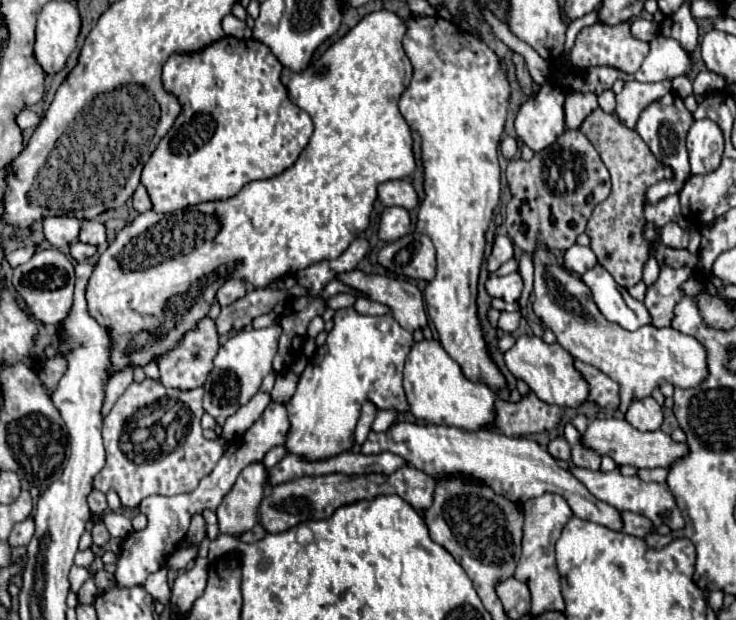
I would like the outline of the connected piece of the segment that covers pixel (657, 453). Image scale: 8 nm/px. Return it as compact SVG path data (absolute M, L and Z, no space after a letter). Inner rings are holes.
M601 418L593 420L583 434L585 444L591 446L601 456L611 456L619 466L629 464L635 468L671 468L677 460L689 456L689 444L675 442L669 434L657 430L657 432L639 432L633 428L625 418Z

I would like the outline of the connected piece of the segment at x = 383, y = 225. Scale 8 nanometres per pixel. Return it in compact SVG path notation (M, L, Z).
M393 206L393 208L385 208L381 214L381 222L379 222L379 236L381 240L397 240L399 236L405 236L411 230L411 214L405 208Z

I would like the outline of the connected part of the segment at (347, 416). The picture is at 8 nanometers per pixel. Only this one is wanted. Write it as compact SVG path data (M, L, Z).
M351 308L337 310L333 316L333 322L335 322L335 326L327 336L327 342L321 348L317 348L315 356L309 360L307 368L301 374L297 392L287 402L291 430L287 434L285 446L291 454L301 454L309 460L337 456L337 454L353 448L355 424L361 416L361 406L367 400L383 410L395 410L397 414L409 412L409 404L405 400L401 380L403 380L405 358L407 358L411 346L415 344L413 334L403 330L395 318L375 318L375 316L351 314Z

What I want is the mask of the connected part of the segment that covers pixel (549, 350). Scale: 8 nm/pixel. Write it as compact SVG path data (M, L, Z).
M521 336L515 346L505 352L505 364L517 380L527 382L535 396L547 404L555 404L559 408L579 408L589 398L589 382L573 366L571 354L557 342L547 344L539 336Z

